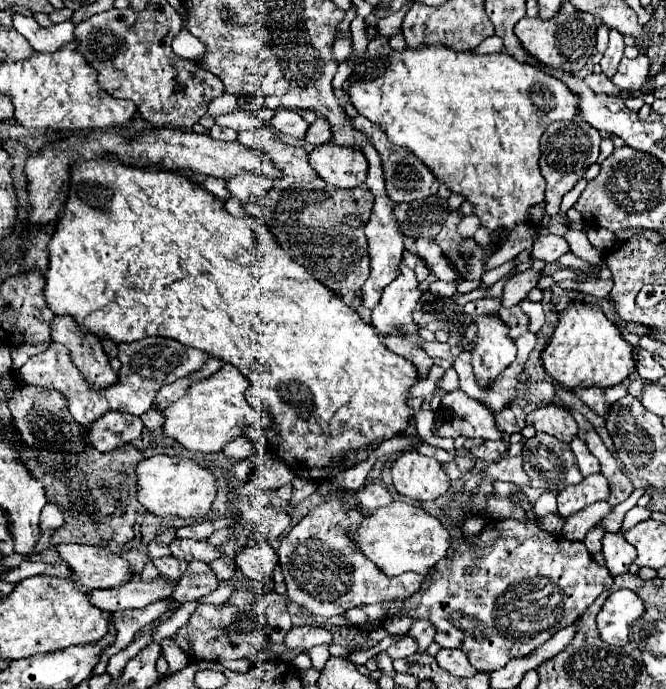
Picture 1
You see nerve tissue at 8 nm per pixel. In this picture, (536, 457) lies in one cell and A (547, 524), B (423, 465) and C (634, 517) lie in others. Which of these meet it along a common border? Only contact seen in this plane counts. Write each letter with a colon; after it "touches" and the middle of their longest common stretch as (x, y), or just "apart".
A: apart
B: apart
C: apart

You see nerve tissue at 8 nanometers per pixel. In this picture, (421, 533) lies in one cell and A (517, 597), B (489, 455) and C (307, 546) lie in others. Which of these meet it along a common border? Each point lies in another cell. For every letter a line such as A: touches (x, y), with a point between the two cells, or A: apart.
A: touches (434, 567)
B: apart
C: touches (367, 556)

